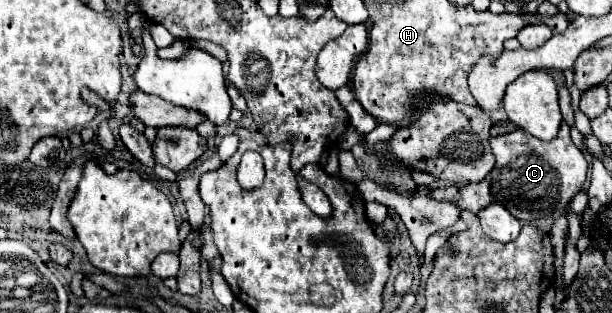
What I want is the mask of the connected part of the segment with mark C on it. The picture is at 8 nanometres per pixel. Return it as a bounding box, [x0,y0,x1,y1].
[488,122,588,220]

